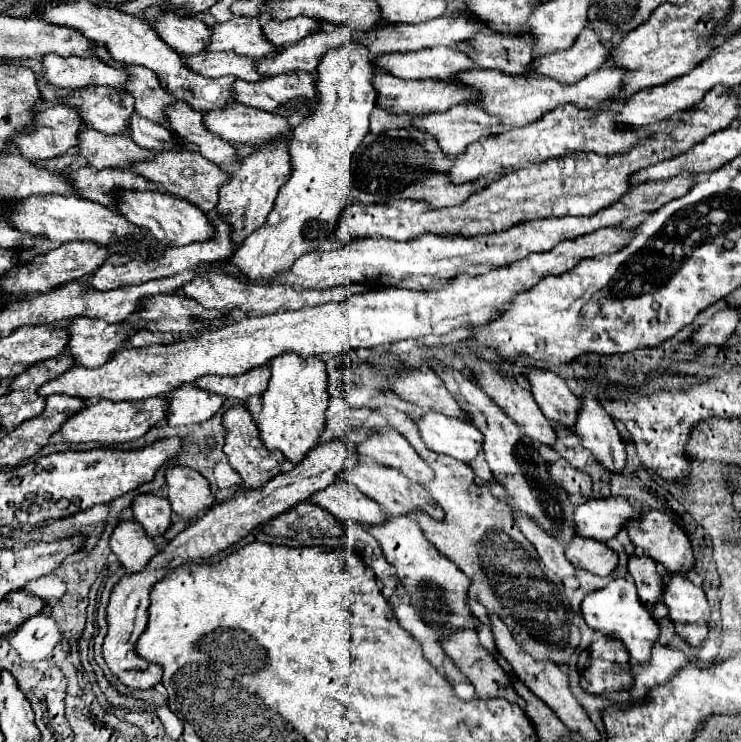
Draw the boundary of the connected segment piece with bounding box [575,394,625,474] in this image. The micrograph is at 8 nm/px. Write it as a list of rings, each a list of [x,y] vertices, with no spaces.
[[[591,394],[581,398],[581,412],[575,424],[575,434],[581,438],[581,444],[593,454],[593,458],[605,466],[605,470],[619,474],[625,468],[625,446],[623,440],[605,412],[599,400]]]

